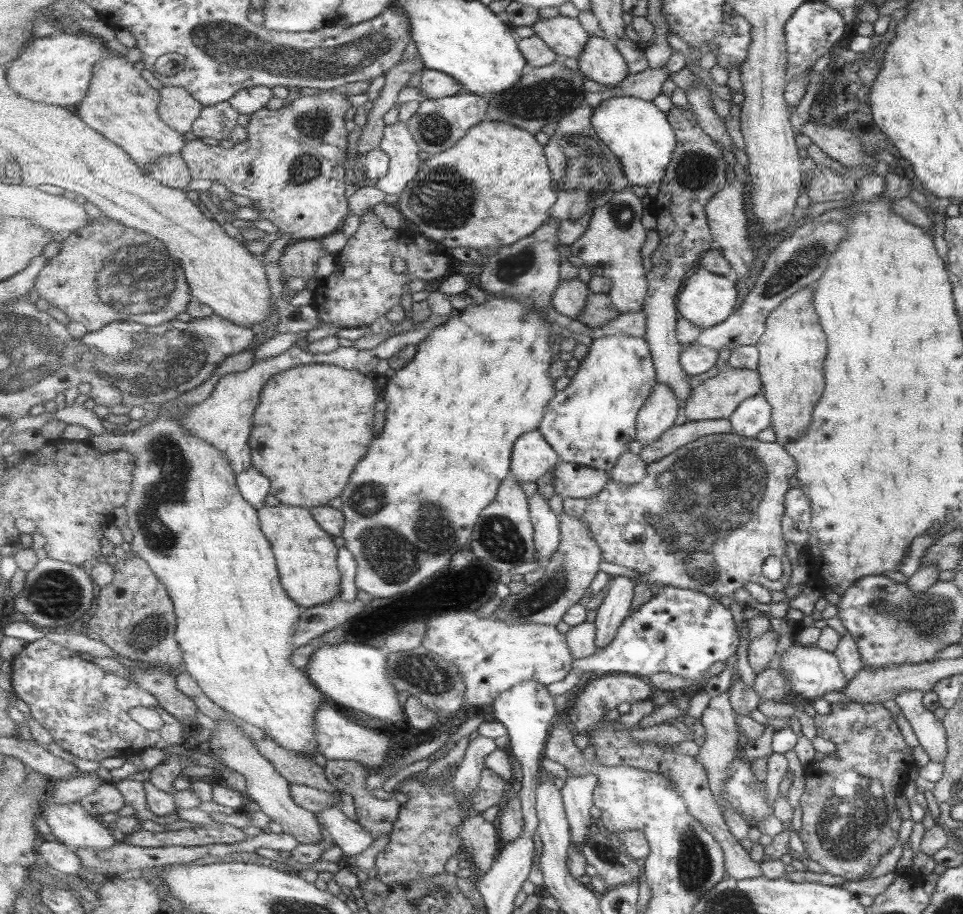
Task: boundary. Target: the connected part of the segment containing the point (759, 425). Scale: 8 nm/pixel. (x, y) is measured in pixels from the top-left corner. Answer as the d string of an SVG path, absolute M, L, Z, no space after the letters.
M761 392L744 400L730 419L733 432L744 437L755 438L759 432L772 426L772 406Z

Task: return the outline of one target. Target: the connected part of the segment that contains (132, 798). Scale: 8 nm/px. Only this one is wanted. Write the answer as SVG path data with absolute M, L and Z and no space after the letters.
M122 779L114 782L115 786L124 794L126 805L135 810L135 817L141 821L152 821L164 827L165 824L178 820L176 813L156 816L148 810L145 781Z

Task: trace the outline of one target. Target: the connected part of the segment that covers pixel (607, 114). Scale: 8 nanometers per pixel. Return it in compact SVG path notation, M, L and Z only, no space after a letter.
M635 96L610 98L594 110L592 124L601 140L620 157L631 186L647 189L664 180L677 148L677 135L668 114L661 112L652 101Z

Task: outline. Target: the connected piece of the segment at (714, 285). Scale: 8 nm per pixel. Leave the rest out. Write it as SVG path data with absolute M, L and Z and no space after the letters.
M697 267L684 282L678 300L678 311L686 318L705 330L724 323L737 310L737 286L733 277L726 277L711 272L709 269Z

